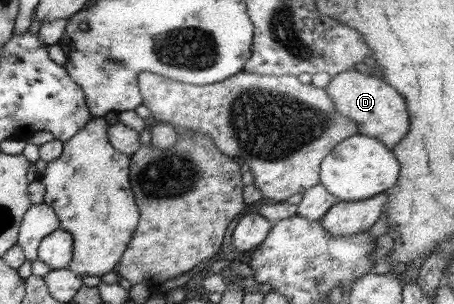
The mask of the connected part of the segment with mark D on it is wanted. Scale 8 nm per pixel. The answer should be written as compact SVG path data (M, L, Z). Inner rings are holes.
M356 69L343 71L330 78L325 91L334 103L337 113L357 123L357 132L374 137L387 149L393 149L409 130L409 114L401 94L380 78Z

